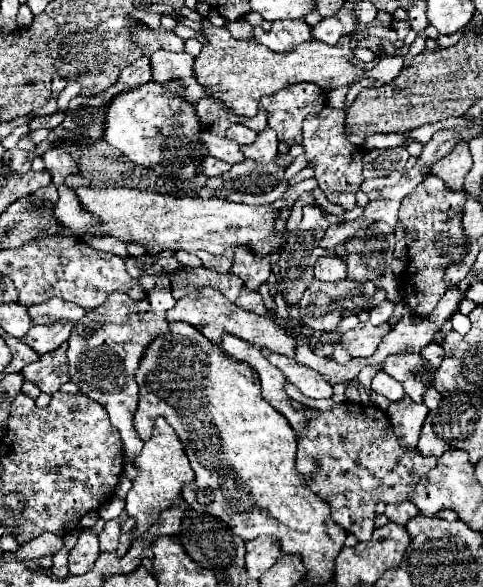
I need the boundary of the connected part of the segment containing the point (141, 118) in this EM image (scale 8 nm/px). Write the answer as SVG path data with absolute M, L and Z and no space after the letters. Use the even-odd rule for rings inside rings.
M156 81L118 93L118 97L108 101L104 113L104 139L136 165L150 167L164 177L190 179L196 175L204 157L204 147L196 135L198 127L200 121L194 107L186 99L168 93Z

